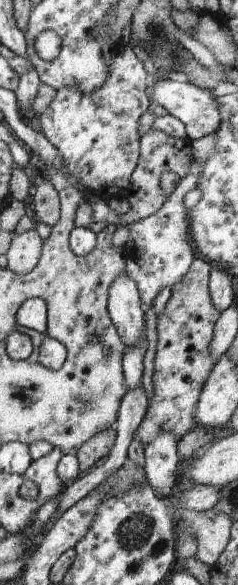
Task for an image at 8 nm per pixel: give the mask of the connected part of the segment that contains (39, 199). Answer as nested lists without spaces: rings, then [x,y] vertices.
[[[40,177],[38,188],[34,192],[34,210],[40,222],[53,227],[59,221],[62,214],[61,200],[58,191],[54,188],[51,181]]]

